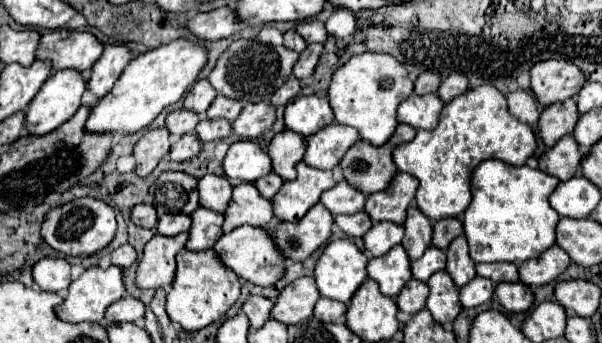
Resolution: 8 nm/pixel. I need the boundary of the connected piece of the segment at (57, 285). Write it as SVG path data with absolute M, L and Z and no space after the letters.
M42 258L32 268L34 284L46 292L64 292L70 278L70 264L64 258Z

